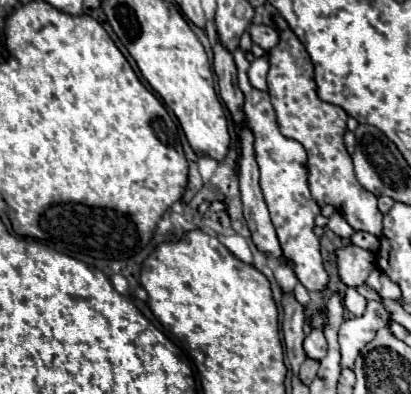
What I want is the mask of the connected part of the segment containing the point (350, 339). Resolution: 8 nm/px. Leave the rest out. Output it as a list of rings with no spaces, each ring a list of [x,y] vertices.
[[[370,300],[364,316],[344,320],[338,330],[340,354],[342,354],[342,368],[354,368],[356,356],[362,348],[372,340],[376,330],[390,320],[388,312],[384,310],[382,302]]]

